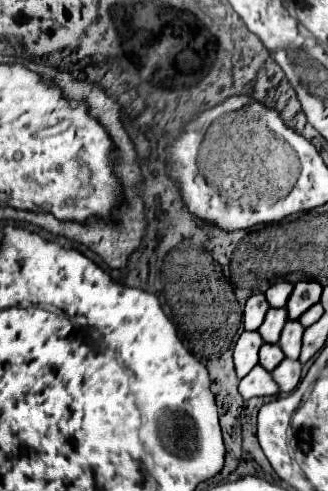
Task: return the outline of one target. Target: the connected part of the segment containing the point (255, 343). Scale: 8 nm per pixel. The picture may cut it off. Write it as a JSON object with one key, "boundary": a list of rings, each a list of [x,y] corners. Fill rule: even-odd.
{"boundary":[[[243,332],[239,336],[235,350],[233,350],[235,372],[237,372],[239,380],[245,378],[245,374],[249,374],[249,370],[253,370],[253,366],[257,366],[261,344],[263,344],[263,340],[257,332]]]}

